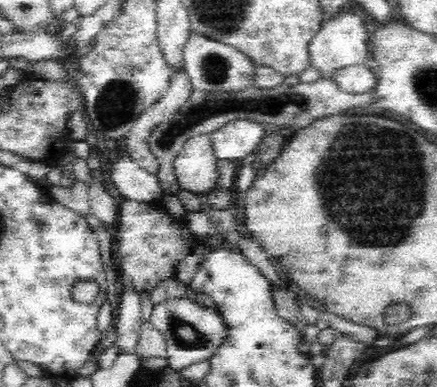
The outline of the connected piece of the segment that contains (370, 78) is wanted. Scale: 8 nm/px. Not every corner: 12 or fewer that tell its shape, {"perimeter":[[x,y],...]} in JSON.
{"perimeter":[[367,63],[341,68],[332,78],[343,92],[376,88]]}

